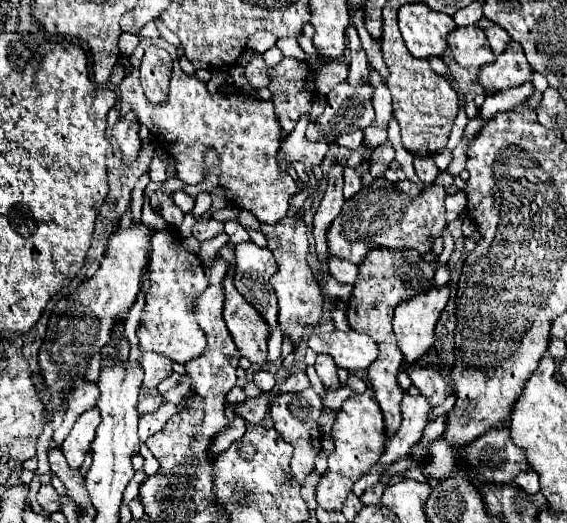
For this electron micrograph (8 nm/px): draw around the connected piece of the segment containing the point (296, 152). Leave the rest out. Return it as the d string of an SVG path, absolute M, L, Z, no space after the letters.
M301 115L295 129L285 137L285 143L281 145L281 151L277 153L277 161L279 161L281 169L283 169L285 163L293 163L293 161L301 161L307 169L313 169L327 155L329 145L325 141L315 141L313 143L305 137L307 125L309 125L309 115Z

